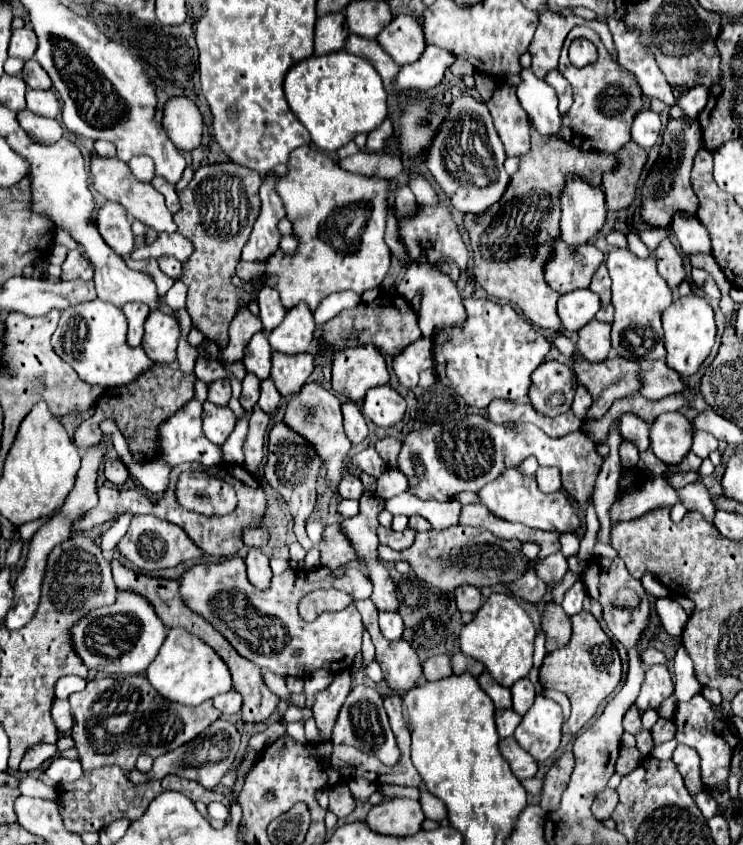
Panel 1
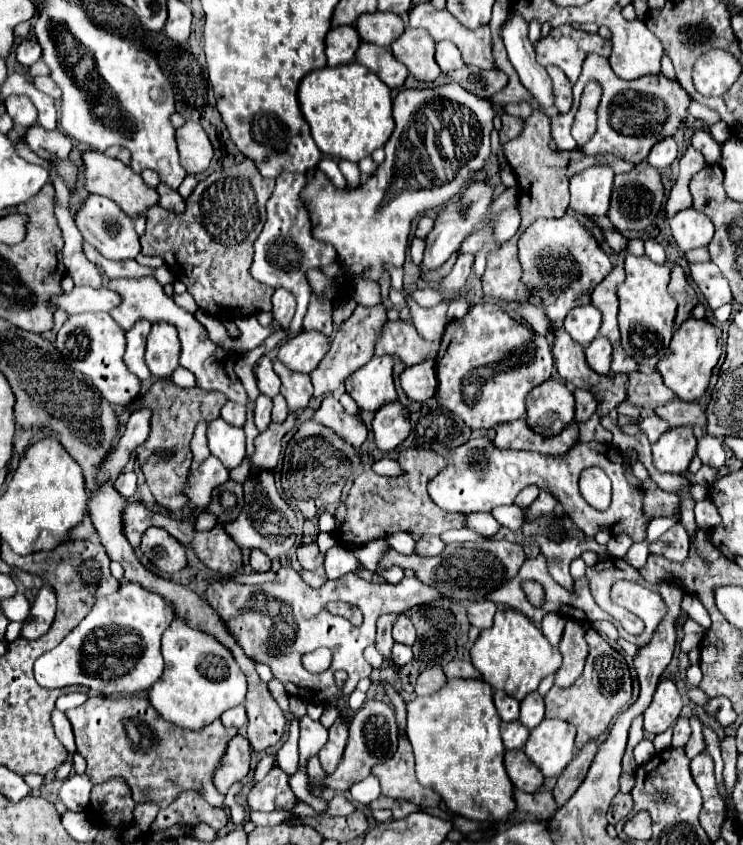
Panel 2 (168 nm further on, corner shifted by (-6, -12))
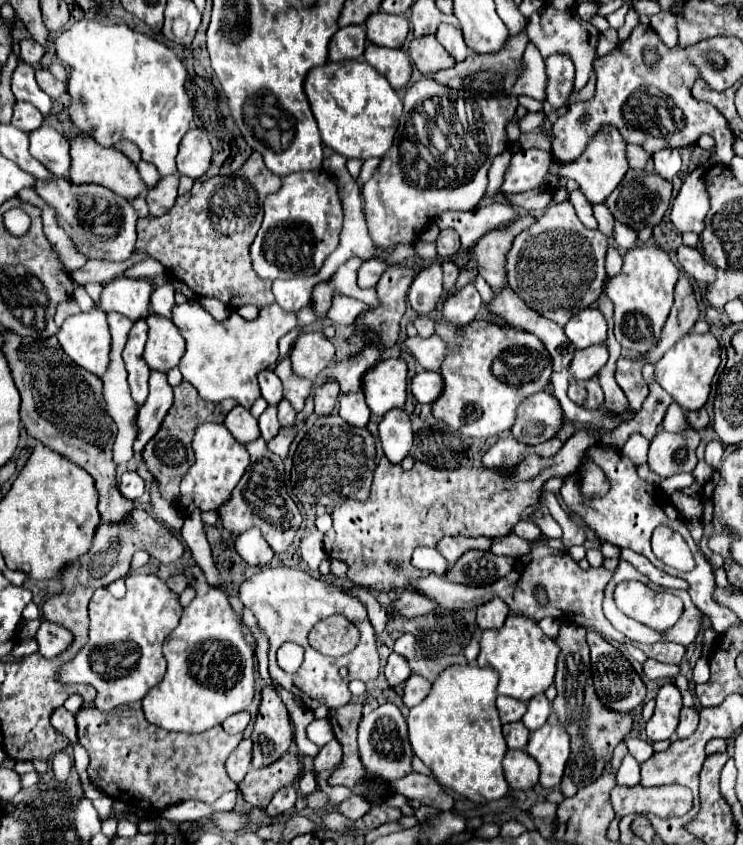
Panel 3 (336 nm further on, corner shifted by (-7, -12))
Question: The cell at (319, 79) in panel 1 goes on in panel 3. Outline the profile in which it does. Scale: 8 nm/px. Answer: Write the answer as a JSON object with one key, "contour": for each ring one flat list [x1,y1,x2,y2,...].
{"contour":[[365,59,325,63,311,69,305,79,305,93,319,123,321,139,329,149,355,159,383,157,389,151,403,105,387,79]]}

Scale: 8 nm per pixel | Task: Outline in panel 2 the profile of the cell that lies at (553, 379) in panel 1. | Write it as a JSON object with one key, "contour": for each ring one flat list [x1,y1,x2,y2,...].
{"contour":[[548,379,530,391,526,409,526,423,536,433,556,435,574,421,574,393,566,383]]}

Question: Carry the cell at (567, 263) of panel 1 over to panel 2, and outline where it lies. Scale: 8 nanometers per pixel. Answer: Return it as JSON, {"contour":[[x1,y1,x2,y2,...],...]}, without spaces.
{"contour":[[570,213,562,219,538,219,536,225,530,225,520,237,518,249,524,269,522,281,526,281,536,303,546,309,546,315,552,321,562,321,570,309,590,303,594,287,612,271,610,257,598,245,592,229]]}

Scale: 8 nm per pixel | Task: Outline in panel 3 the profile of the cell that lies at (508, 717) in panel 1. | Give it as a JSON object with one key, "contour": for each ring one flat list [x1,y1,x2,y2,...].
{"contour":[[521,721,503,725,503,735,505,735,509,749,525,749,525,745,529,741,529,729]]}

